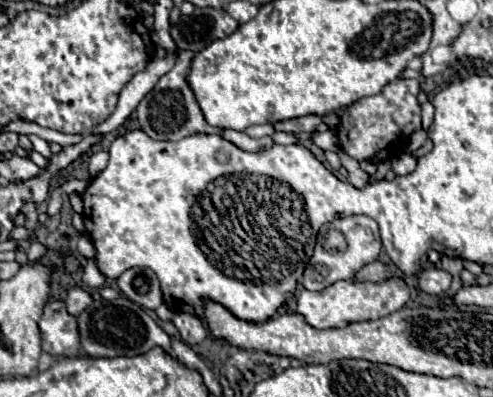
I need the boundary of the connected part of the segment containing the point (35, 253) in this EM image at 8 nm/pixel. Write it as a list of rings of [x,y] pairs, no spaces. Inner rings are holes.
[[[32,242],[30,250],[28,250],[28,262],[38,262],[42,256],[48,254],[48,248],[40,242]]]

